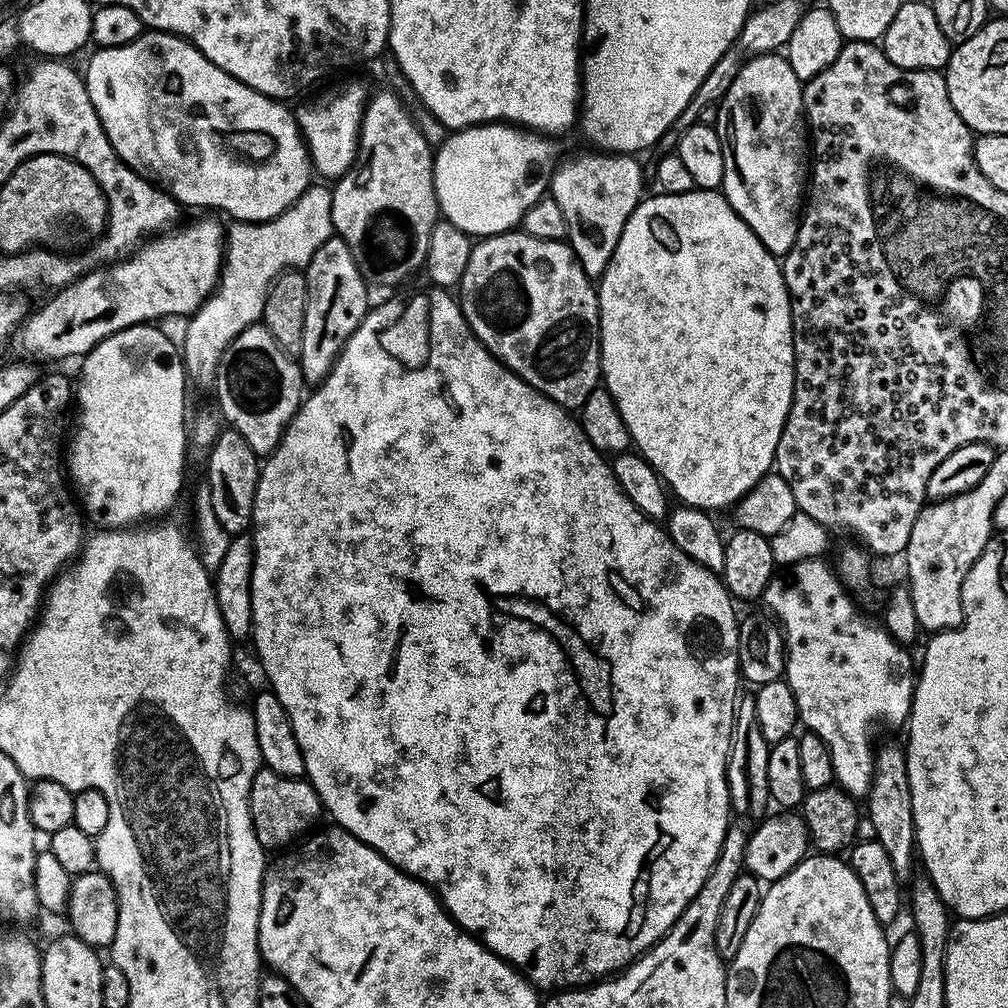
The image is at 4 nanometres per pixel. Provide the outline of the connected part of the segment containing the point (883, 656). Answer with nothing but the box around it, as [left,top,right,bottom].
[762,559,914,798]

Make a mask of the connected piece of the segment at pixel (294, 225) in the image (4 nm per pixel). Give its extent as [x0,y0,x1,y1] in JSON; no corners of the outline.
[180,184,335,386]

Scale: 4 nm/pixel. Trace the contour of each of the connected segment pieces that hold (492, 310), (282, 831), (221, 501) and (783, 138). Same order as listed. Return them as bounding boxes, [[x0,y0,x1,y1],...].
[[458,230,601,410],[248,767,324,850],[206,427,260,534],[714,55,810,258]]

